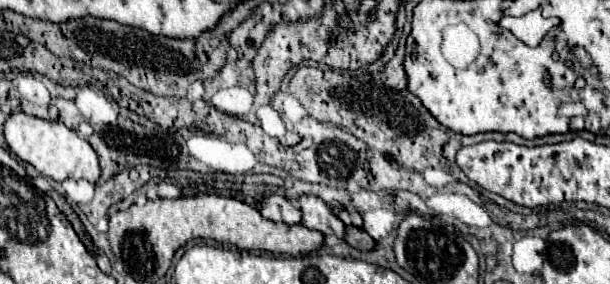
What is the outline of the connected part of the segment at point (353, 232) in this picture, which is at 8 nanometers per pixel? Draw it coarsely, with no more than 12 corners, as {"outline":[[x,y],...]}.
{"outline":[[347,228],[343,240],[357,250],[371,250],[375,240],[359,228]]}

